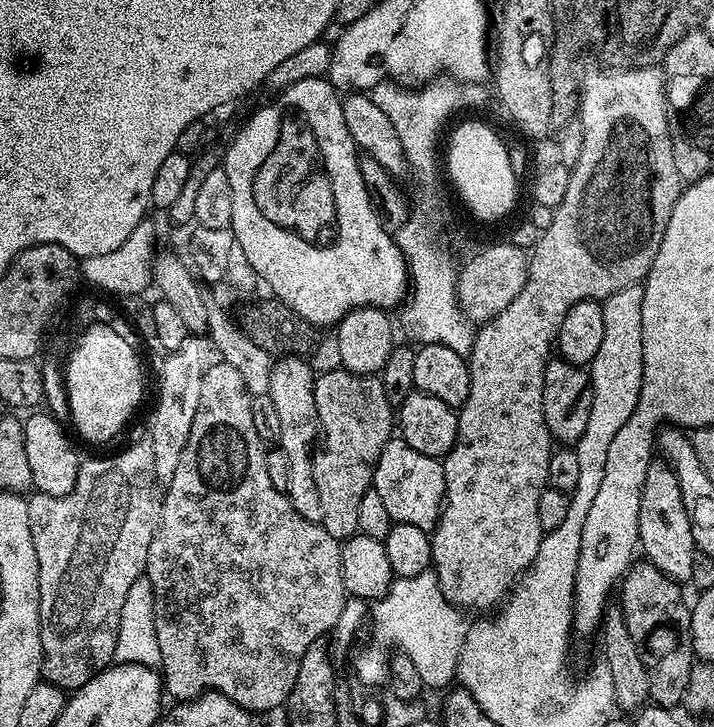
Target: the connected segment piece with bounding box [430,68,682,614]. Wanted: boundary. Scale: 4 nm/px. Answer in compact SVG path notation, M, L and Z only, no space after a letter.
M660 68L654 70L638 69L628 73L615 75L593 75L587 73L580 85L580 107L578 119L582 126L582 154L578 154L578 162L570 170L570 186L566 186L566 195L562 202L553 211L550 226L542 233L531 253L528 263L528 277L526 286L502 314L493 320L479 325L475 333L473 350L466 357L470 370L470 394L466 402L458 410L458 438L454 442L448 455L443 457L444 466L444 507L440 509L440 520L435 528L431 529L432 537L432 568L437 576L437 585L450 604L461 610L473 608L476 614L484 614L495 609L507 597L516 581L524 575L524 571L534 562L538 554L538 546L544 540L545 529L542 522L538 522L538 498L542 498L542 490L549 487L548 471L550 458L554 451L554 441L550 430L546 426L546 414L542 410L542 386L544 385L544 371L550 359L550 353L557 343L560 327L564 315L583 300L607 300L610 294L618 294L618 290L626 290L626 286L641 283L652 269L654 258L658 254L658 246L662 246L666 226L670 222L670 214L678 202L682 191L682 181L678 174L678 166L674 166L674 150L672 149L672 135L668 133L668 100L664 97L664 74Z

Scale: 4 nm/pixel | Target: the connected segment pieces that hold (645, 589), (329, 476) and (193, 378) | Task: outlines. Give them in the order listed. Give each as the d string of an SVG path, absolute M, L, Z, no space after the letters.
M647 562L633 563L618 588L626 626L630 626L630 638L634 638L642 662L648 666L651 703L669 710L683 705L694 663L690 634L692 609L689 601L684 601L684 592L680 588L683 587L662 574L658 566Z
M333 366L329 372L319 373L312 389L318 425L318 443L312 454L312 469L314 483L318 485L318 499L322 501L322 518L319 524L326 530L326 534L343 542L359 533L358 505L362 502L362 494L371 489L372 475L386 442L393 439L394 406L386 402L386 390L382 388L379 375L354 374L339 366Z
M189 335L188 340L178 346L178 350L163 357L164 365L160 368L160 397L157 398L156 409L148 420L146 440L152 445L157 481L164 486L167 486L170 478L174 478L174 470L178 470L182 450L186 450L186 438L190 438L190 426L194 426L194 414L198 410L206 367L204 344L200 340L203 339L199 335Z

